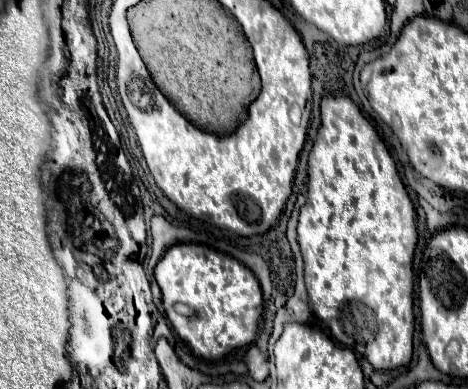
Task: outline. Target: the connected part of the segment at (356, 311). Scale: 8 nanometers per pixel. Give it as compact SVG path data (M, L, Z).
M327 96L321 100L321 126L309 154L307 188L307 202L301 208L297 224L297 240L303 254L305 286L313 312L327 324L337 342L359 352L377 370L393 370L409 364L415 320L411 270L417 244L415 208L387 146L347 96Z

